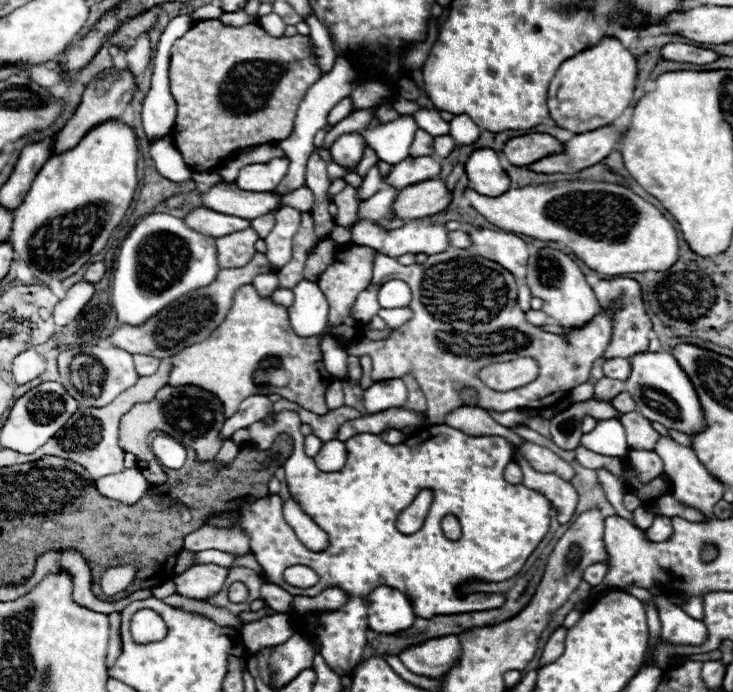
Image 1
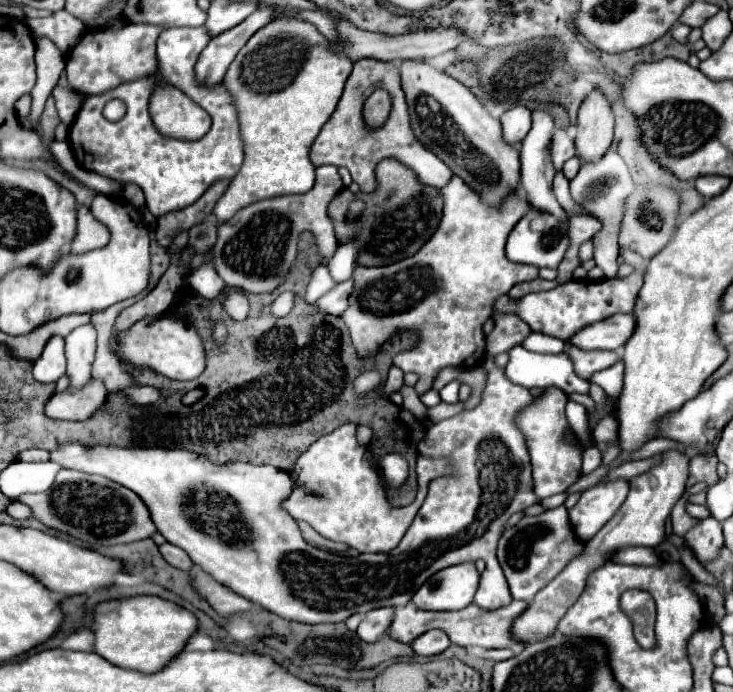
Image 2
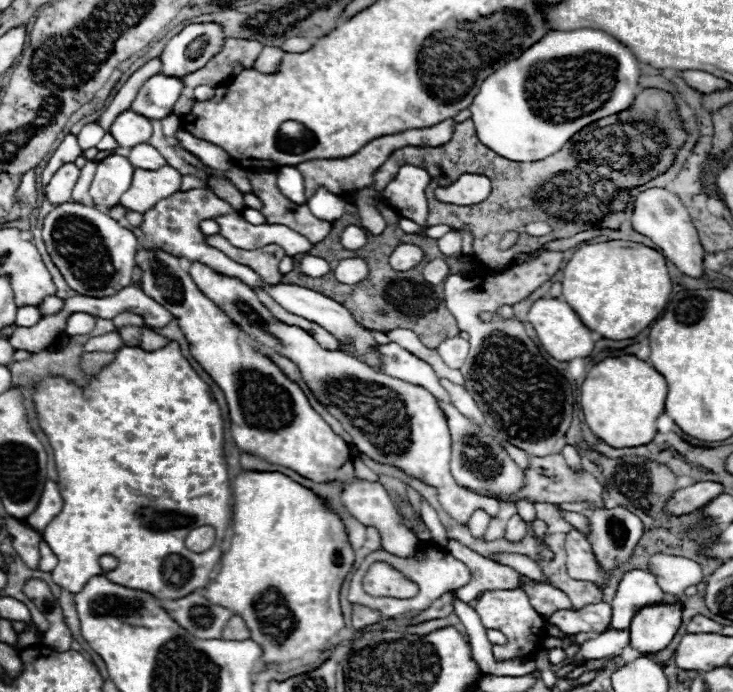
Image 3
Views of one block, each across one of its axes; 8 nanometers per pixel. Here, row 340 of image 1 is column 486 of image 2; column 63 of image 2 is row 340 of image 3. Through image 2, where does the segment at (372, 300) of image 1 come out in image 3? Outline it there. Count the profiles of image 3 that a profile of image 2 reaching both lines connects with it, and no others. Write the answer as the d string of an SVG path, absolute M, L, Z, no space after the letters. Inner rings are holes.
M456 336L444 340L436 350L448 366L459 369L468 356L468 348L468 340Z

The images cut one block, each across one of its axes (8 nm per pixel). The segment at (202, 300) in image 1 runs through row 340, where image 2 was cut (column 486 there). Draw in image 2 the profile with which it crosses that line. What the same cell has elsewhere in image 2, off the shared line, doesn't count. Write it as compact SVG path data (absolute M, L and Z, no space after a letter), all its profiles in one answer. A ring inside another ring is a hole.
M422 60L400 62L400 78L414 134L426 148L442 158L470 188L480 192L488 204L498 204L504 196L516 192L520 182L518 150L504 142L500 120L484 110L470 88Z

